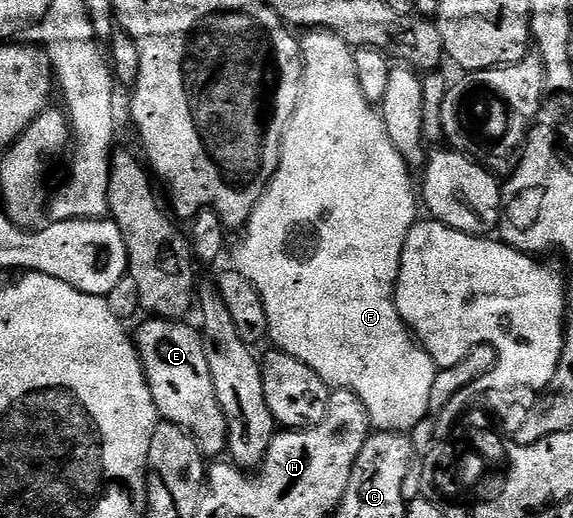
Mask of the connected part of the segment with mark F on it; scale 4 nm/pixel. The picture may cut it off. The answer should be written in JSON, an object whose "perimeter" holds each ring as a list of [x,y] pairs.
{"perimeter":[[[312,29],[307,32],[308,36],[303,36],[300,39],[300,54],[304,56],[304,76],[302,77],[302,85],[300,86],[300,96],[298,97],[298,105],[294,109],[294,117],[290,117],[290,125],[286,125],[284,136],[282,137],[282,145],[280,146],[280,160],[278,161],[278,169],[274,173],[274,177],[268,182],[268,187],[264,190],[264,196],[257,201],[256,207],[250,213],[247,223],[242,228],[244,236],[240,239],[240,244],[232,251],[232,259],[235,270],[242,273],[242,277],[246,277],[246,281],[250,281],[250,285],[254,285],[254,289],[258,289],[258,293],[262,293],[262,305],[266,305],[266,319],[268,321],[268,339],[271,346],[277,351],[285,351],[290,353],[290,357],[298,357],[298,361],[303,361],[304,364],[310,365],[310,369],[314,369],[314,373],[318,373],[318,377],[322,377],[322,381],[326,381],[329,388],[339,389],[342,391],[352,391],[356,398],[362,401],[362,405],[368,414],[369,424],[376,431],[403,431],[405,433],[411,432],[412,428],[416,427],[420,422],[430,415],[430,388],[434,385],[434,377],[437,373],[436,362],[433,361],[424,348],[416,342],[413,334],[409,331],[407,325],[402,321],[402,317],[396,308],[396,278],[400,272],[400,262],[402,261],[402,249],[406,245],[406,237],[410,233],[410,229],[418,221],[418,214],[416,215],[416,203],[418,207],[418,191],[412,188],[412,179],[408,176],[410,165],[405,162],[404,158],[398,149],[394,149],[394,145],[390,141],[390,133],[386,133],[386,125],[384,124],[384,117],[379,110],[371,103],[366,101],[366,97],[362,93],[362,85],[358,85],[358,77],[354,73],[354,57],[352,56],[353,48],[349,47],[347,43],[334,34],[333,31],[321,31],[319,29]]]}

